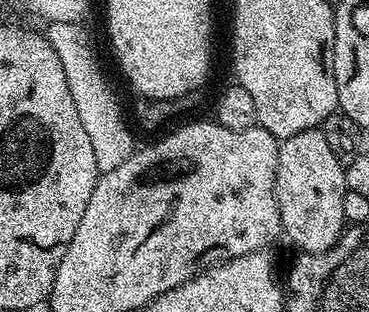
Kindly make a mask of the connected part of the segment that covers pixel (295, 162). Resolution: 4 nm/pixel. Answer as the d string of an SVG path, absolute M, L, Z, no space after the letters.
M319 128L298 132L298 136L290 136L280 142L276 169L276 203L283 237L285 239L288 237L297 246L295 248L297 251L306 254L324 254L339 240L346 229L342 200L348 189L345 163L334 156Z

